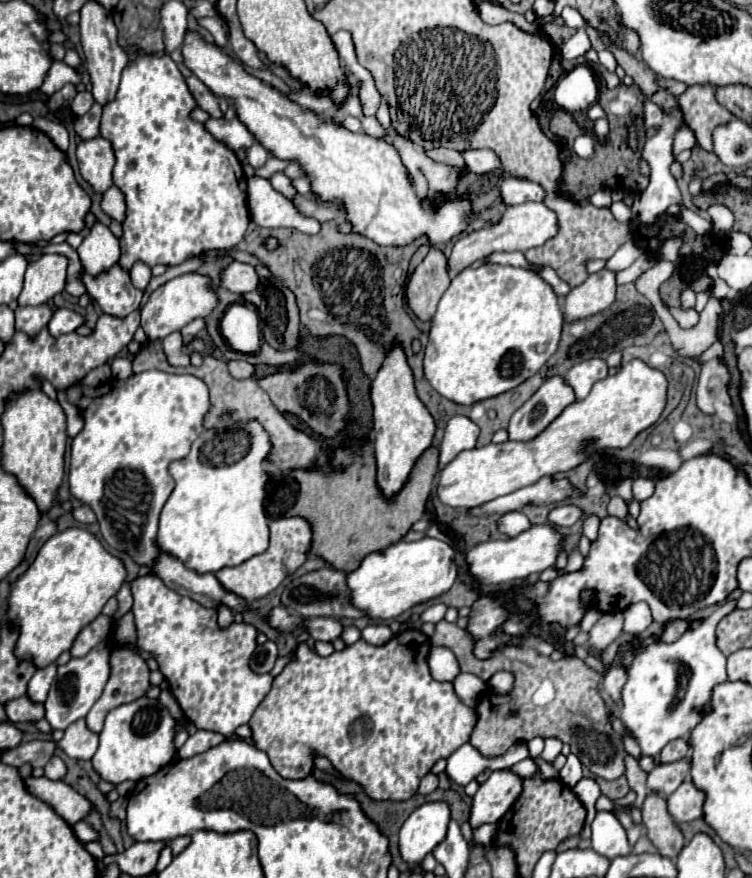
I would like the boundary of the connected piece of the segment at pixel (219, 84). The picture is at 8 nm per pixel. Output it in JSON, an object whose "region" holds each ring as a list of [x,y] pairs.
{"region":[[[187,32],[183,42],[185,66],[203,80],[217,96],[231,98],[237,106],[237,116],[255,138],[273,156],[283,160],[297,160],[311,176],[313,192],[321,200],[345,204],[347,220],[361,236],[375,240],[381,246],[407,246],[419,238],[427,238],[431,246],[443,246],[457,240],[461,232],[471,230],[471,222],[479,216],[467,198],[449,198],[435,192],[419,198],[413,178],[409,176],[399,152],[365,132],[349,132],[341,126],[321,120],[309,110],[301,110],[295,102],[287,100],[277,88],[249,76],[241,64],[221,52],[219,46],[205,42],[193,32]]]}

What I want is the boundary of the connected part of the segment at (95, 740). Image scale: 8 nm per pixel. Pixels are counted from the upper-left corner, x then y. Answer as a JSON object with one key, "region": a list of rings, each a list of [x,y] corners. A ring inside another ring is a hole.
{"region":[[[77,720],[73,722],[67,730],[63,740],[59,740],[59,748],[75,760],[91,760],[93,754],[97,752],[99,746],[99,736],[93,734],[87,726],[85,720]]]}

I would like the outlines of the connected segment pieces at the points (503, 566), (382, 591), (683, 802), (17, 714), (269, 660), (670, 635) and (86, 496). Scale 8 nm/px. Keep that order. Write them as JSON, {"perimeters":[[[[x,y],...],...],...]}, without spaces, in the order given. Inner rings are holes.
{"perimeters":[[[[533,524],[529,530],[521,532],[517,538],[483,542],[467,550],[467,562],[471,574],[489,586],[507,586],[517,578],[525,578],[529,574],[539,574],[551,566],[555,566],[559,552],[565,548],[565,534],[555,530],[551,524]]],[[[419,538],[413,542],[397,542],[385,552],[369,554],[361,566],[347,574],[353,604],[369,614],[369,618],[391,620],[419,602],[445,594],[457,580],[455,548],[437,538]]],[[[685,780],[669,798],[669,814],[675,822],[691,822],[695,818],[703,816],[703,804],[705,804],[705,792],[699,790],[691,780]]],[[[27,696],[9,702],[9,706],[5,706],[5,710],[7,710],[7,716],[9,716],[11,722],[35,724],[37,720],[45,718],[45,706],[29,700]]],[[[267,640],[265,644],[257,646],[257,650],[255,650],[253,658],[251,658],[251,670],[253,670],[255,674],[271,672],[275,660],[277,660],[277,646],[275,646],[275,642]]],[[[675,620],[675,622],[669,622],[667,626],[665,626],[665,634],[663,634],[663,642],[673,642],[673,640],[677,640],[681,634],[685,634],[685,630],[687,630],[687,622],[685,620]]],[[[147,370],[133,374],[127,380],[113,378],[99,388],[71,386],[67,390],[67,398],[81,410],[85,420],[83,430],[73,438],[71,446],[71,494],[95,510],[101,534],[111,548],[127,552],[137,564],[151,566],[153,558],[157,556],[155,536],[159,512],[175,486],[175,480],[169,474],[167,466],[173,460],[185,458],[195,438],[205,430],[203,420],[211,408],[207,384],[191,374]]]]}

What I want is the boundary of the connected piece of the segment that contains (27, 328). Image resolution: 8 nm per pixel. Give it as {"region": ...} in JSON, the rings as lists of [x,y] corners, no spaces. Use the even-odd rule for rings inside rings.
{"region":[[[49,304],[31,306],[31,308],[29,306],[19,306],[15,310],[15,328],[33,336],[49,324],[49,320],[53,318],[55,312],[57,312],[57,308],[49,306]]]}

